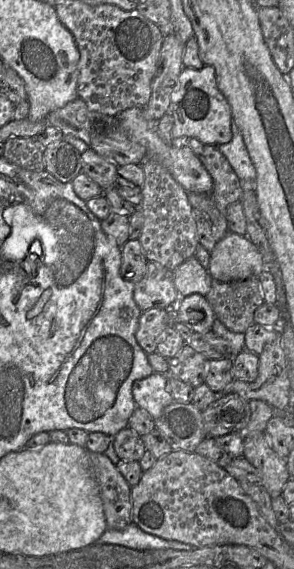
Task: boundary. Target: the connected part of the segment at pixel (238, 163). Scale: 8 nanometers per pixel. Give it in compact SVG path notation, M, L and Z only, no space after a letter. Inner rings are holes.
M232 119L232 139L228 143L216 145L227 158L242 183L255 183L256 170L250 158L243 136Z

